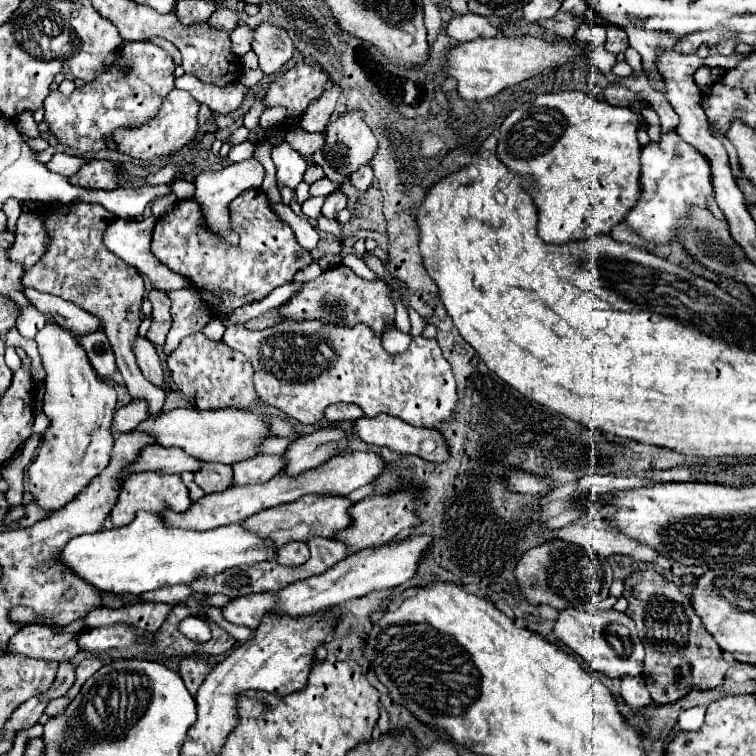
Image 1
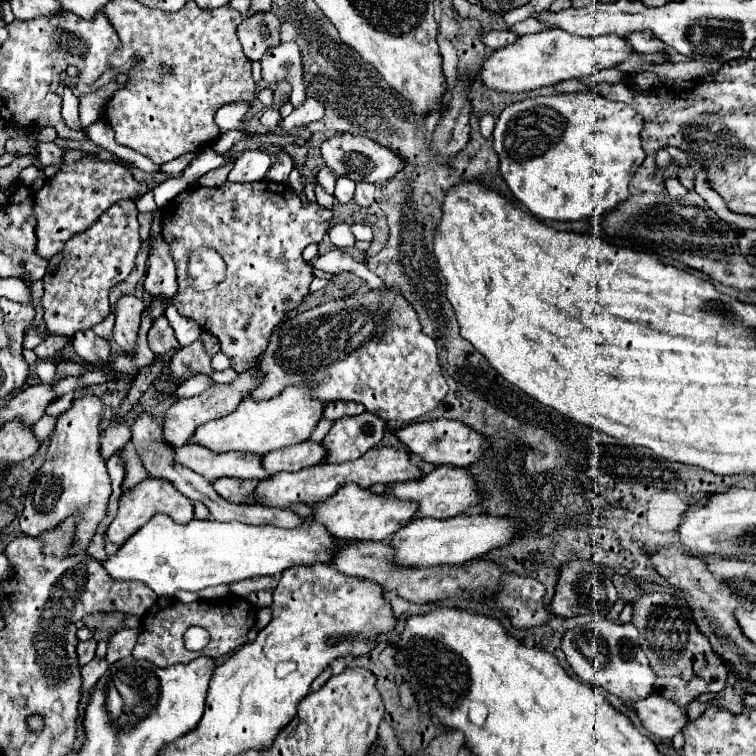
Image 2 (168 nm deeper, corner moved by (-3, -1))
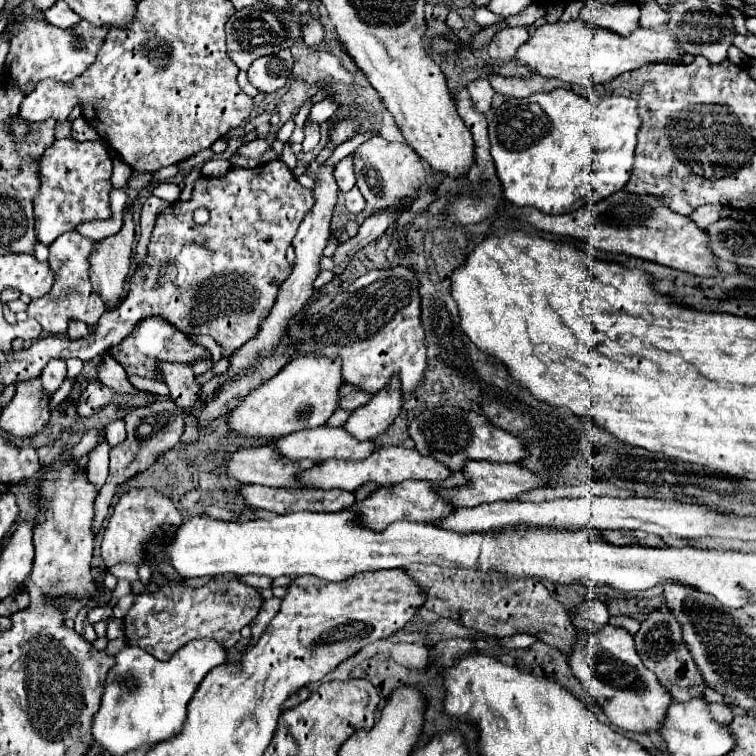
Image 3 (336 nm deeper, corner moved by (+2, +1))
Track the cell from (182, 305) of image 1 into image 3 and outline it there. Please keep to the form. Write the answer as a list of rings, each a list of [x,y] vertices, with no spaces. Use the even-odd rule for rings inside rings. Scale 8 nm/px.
[[[89,430],[89,432],[85,432],[83,436],[81,436],[81,440],[71,448],[71,458],[75,458],[75,460],[79,460],[81,456],[85,456],[85,454],[89,454],[93,448],[95,448],[95,444],[97,444],[97,440],[99,440],[99,436],[103,434],[103,430]]]

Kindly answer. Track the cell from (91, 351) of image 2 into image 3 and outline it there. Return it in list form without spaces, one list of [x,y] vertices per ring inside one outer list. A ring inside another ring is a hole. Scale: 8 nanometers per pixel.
[[[71,322],[71,326],[67,326],[67,336],[69,338],[85,338],[85,336],[89,336],[91,334],[91,330],[89,330],[89,326],[85,324],[85,322]]]

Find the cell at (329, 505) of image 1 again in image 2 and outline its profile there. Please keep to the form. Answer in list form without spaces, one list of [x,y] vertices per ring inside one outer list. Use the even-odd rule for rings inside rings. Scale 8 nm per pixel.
[[[346,484],[340,488],[340,492],[336,492],[334,496],[330,496],[324,502],[312,504],[310,508],[312,508],[310,518],[324,524],[328,528],[328,532],[332,532],[332,536],[336,536],[336,538],[344,538],[344,540],[386,540],[390,534],[394,534],[398,528],[406,526],[412,520],[418,506],[414,502],[386,498],[384,494],[376,496],[370,490],[358,488],[356,484]]]

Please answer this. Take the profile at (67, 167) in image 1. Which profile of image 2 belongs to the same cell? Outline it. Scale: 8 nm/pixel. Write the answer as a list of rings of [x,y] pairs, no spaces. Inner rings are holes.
[[[35,166],[26,167],[19,175],[20,182],[26,186],[30,186],[37,178],[44,178],[44,173]]]

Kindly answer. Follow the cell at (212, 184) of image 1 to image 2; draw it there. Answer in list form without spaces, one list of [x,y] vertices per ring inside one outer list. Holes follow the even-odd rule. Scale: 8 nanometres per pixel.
[[[246,150],[238,156],[232,166],[232,180],[238,182],[260,182],[266,178],[272,162],[262,150]]]

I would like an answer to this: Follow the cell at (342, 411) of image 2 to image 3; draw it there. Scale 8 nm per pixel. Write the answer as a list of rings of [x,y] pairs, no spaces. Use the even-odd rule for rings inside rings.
[[[347,384],[341,386],[341,404],[339,404],[341,408],[353,412],[365,406],[369,400],[371,400],[371,394],[363,394],[361,390],[355,390],[355,386],[347,386]]]

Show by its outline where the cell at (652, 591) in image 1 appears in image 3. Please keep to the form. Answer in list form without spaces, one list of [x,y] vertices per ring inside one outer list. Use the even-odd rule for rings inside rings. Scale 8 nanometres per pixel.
[[[661,606],[659,610],[653,610],[647,616],[647,620],[641,624],[641,630],[635,634],[635,648],[637,648],[637,654],[643,660],[643,664],[651,672],[655,672],[659,682],[671,692],[671,696],[677,702],[687,702],[691,698],[703,696],[705,682],[701,678],[699,668],[693,662],[687,646],[681,640],[681,626],[675,620],[675,616],[671,614],[671,610],[667,610],[667,606]]]

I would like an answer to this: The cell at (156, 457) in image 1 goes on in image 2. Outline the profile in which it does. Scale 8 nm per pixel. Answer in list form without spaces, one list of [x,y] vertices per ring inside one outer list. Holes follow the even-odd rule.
[[[192,442],[176,448],[174,452],[176,452],[176,464],[184,464],[186,468],[204,476],[210,482],[222,476],[256,478],[256,480],[268,478],[268,474],[260,464],[260,456],[256,454],[242,454],[242,452],[218,454]]]

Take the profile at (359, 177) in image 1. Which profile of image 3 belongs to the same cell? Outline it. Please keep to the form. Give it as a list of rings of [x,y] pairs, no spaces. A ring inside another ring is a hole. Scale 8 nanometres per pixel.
[[[353,186],[347,194],[345,194],[345,206],[351,214],[359,214],[365,210],[365,200],[361,198],[361,192],[357,186]]]

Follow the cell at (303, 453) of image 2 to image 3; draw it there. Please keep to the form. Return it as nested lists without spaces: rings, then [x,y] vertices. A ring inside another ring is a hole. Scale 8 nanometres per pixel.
[[[329,426],[287,434],[287,438],[279,438],[275,446],[283,456],[293,460],[301,460],[301,458],[365,460],[377,448],[373,440],[359,442],[345,428],[329,428]]]

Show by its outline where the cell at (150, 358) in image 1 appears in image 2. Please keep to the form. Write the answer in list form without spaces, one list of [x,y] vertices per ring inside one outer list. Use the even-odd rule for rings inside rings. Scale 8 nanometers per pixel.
[[[122,296],[116,304],[116,326],[114,326],[114,340],[120,344],[122,350],[132,354],[136,350],[140,318],[146,304],[136,296]]]

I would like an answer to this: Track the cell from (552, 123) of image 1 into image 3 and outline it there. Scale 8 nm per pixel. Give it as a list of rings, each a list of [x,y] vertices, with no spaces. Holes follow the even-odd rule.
[[[555,88],[501,104],[491,120],[491,156],[503,186],[503,196],[515,206],[533,206],[545,214],[567,214],[619,192],[633,170],[633,150],[641,118],[637,100],[625,96],[577,96]]]

